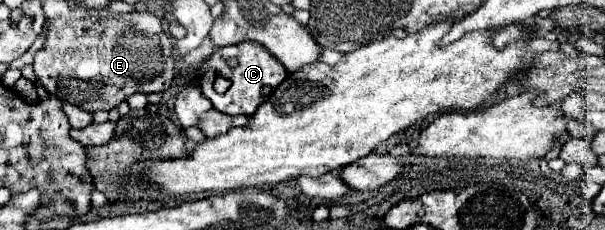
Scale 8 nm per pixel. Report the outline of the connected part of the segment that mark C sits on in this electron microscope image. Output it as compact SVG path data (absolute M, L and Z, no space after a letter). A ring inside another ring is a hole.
M241 42L241 44L233 44L233 46L225 46L225 48L217 48L203 64L201 64L201 90L203 96L211 100L213 108L235 116L235 114L243 114L243 116L253 116L255 110L273 94L273 90L287 78L287 70L283 64L277 62L277 58L273 58L263 46L255 44L255 42ZM217 76L223 78L231 78L233 84L229 88L229 102L225 100L225 94L217 94L213 90L213 82Z

